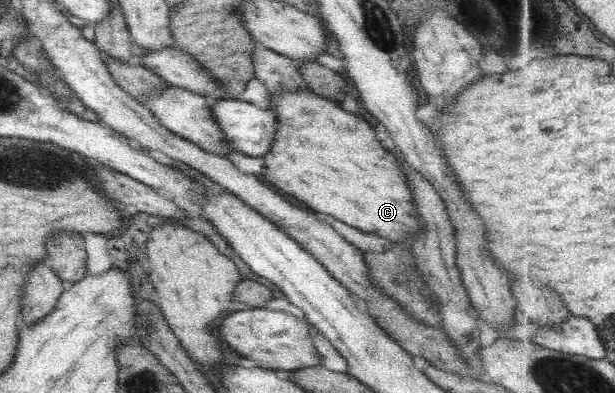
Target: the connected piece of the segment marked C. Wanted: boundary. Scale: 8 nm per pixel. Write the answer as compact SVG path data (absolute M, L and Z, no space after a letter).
M315 61L297 63L299 75L306 83L304 91L279 91L270 94L269 109L275 115L275 132L270 151L261 155L264 164L263 176L272 187L292 195L314 213L329 215L350 227L364 233L390 239L392 243L408 239L418 231L414 209L410 203L410 191L400 170L399 159L392 151L382 148L374 138L373 127L364 116L344 111L337 103L337 97L347 85L340 73L318 65Z

